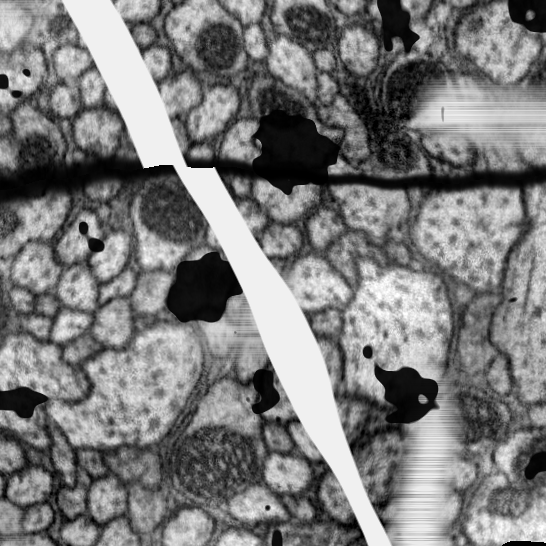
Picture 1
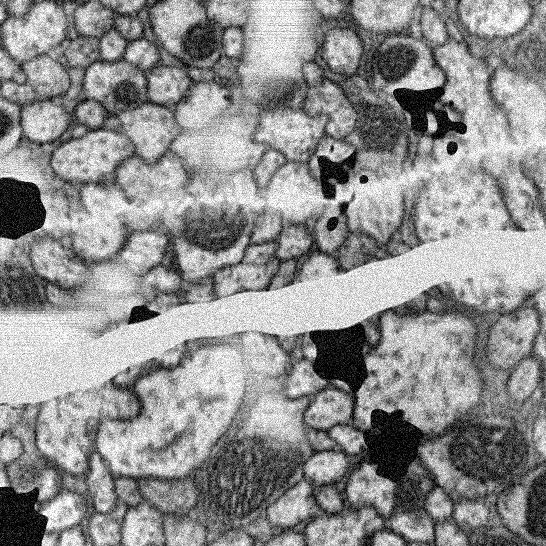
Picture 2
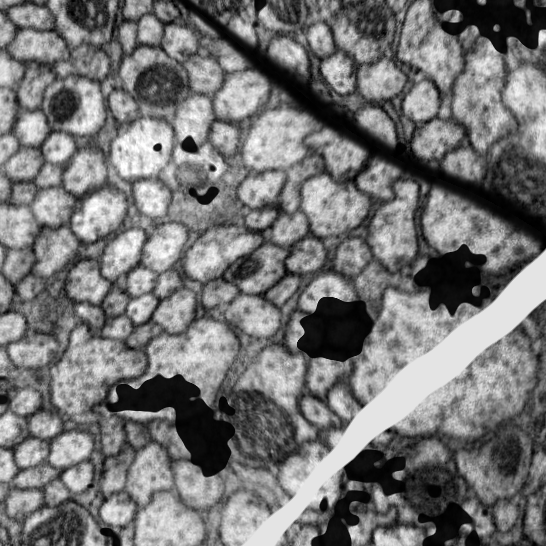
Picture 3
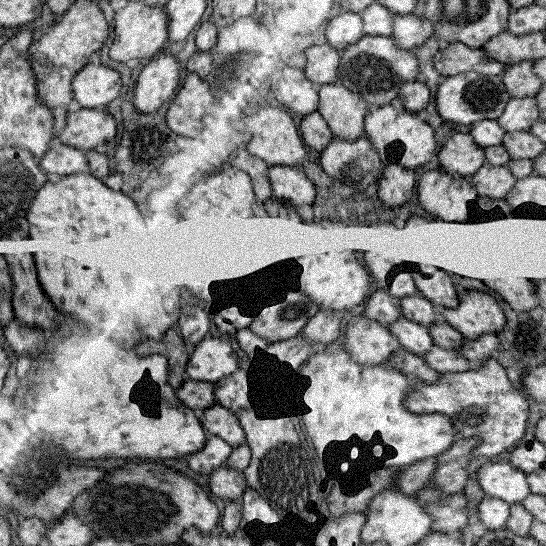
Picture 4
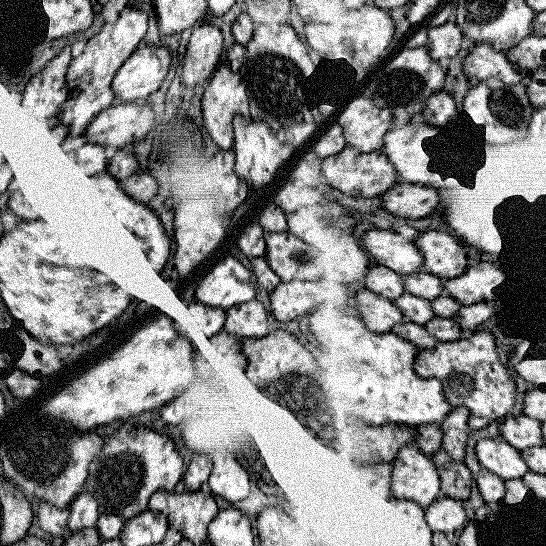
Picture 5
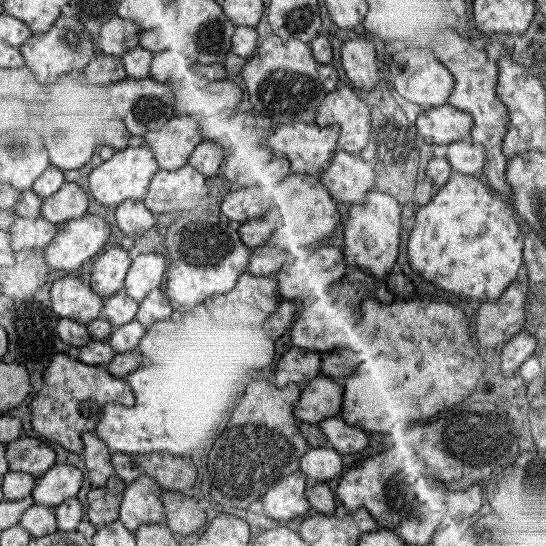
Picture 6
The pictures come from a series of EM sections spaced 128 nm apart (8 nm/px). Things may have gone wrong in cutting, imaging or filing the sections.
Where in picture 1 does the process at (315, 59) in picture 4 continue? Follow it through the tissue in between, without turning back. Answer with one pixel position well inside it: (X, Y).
(175, 97)

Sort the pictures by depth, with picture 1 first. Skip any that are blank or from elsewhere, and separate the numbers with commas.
1, 2, 6, 5, 4, 3

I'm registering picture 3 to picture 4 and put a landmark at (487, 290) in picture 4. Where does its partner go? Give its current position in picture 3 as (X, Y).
(68, 259)

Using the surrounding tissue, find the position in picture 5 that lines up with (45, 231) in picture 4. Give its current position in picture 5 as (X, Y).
(8, 283)

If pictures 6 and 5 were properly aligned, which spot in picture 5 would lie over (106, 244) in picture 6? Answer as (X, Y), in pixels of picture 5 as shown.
(456, 229)

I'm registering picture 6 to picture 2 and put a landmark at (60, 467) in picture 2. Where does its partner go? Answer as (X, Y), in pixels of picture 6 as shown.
(51, 446)

